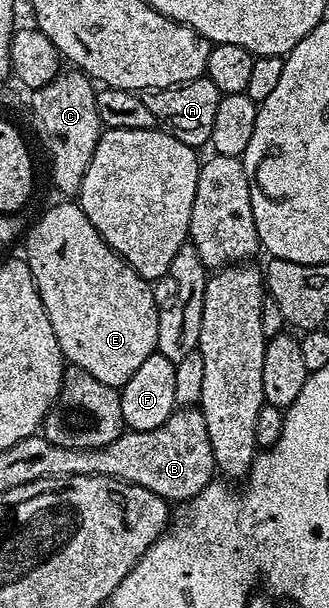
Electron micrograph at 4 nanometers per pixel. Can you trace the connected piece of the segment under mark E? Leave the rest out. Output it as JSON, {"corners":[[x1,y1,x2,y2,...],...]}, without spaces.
{"corners":[[61,199,39,217,24,234,23,259,31,267,62,357,68,364,87,371,87,375,95,375,99,383,125,385,157,347,159,304,153,298,154,286,144,281,91,227,91,219,87,219,80,204]]}

